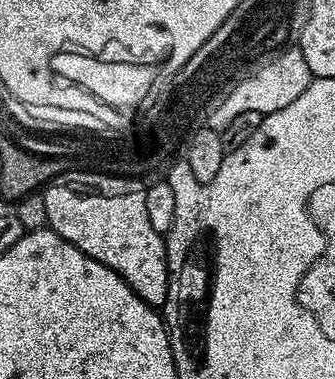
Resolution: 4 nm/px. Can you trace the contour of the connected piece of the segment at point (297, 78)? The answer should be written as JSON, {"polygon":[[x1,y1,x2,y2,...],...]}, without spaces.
{"polygon":[[298,46,285,47,283,50,277,51,271,58,265,59,257,72,249,71,247,76,231,90,230,94,223,99,222,104,217,109,207,113,206,127,214,130,219,134,226,130,226,126,233,122,238,114,247,111,260,111,263,114,270,114,274,110,282,110,282,106,290,106,290,102,294,102,294,98,298,98,298,94,302,94,302,90,306,90,306,86,310,86,313,80,310,66,306,66,306,58,302,54,302,50]]}

